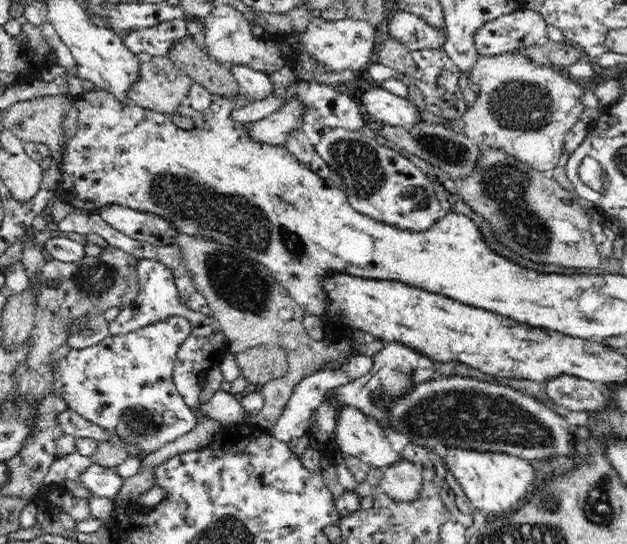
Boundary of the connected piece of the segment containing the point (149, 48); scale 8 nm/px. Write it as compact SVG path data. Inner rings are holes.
M178 19L154 28L133 29L122 37L122 40L133 53L169 57L172 47L183 43L189 37L188 20Z

